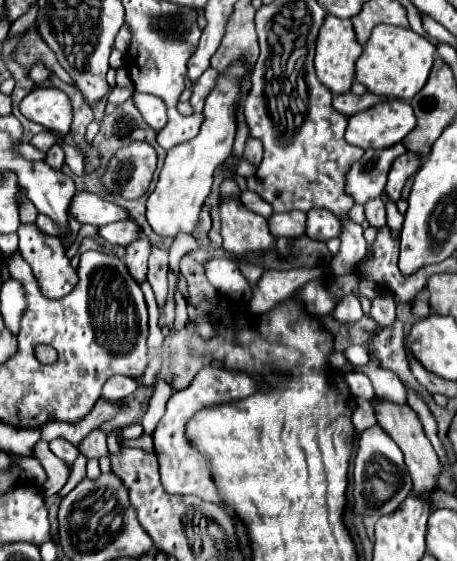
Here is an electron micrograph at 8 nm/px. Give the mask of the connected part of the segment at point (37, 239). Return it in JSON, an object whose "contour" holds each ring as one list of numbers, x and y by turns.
{"contour":[[20,226,18,236,20,236,20,252,22,252,24,260,30,264,30,268,34,270,34,276,38,280,42,296,62,298,62,296,70,294,78,282,78,274,72,268,70,260,66,258,66,250,64,250,60,238,44,234,38,226]]}

